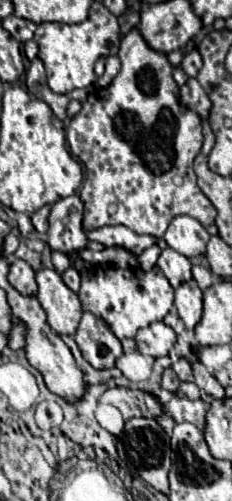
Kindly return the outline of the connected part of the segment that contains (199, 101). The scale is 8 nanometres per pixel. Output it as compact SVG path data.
M188 78L188 82L180 88L180 102L182 102L186 108L190 108L192 112L196 112L202 120L208 118L210 108L212 108L210 98L206 96L204 88L198 84L196 78Z

